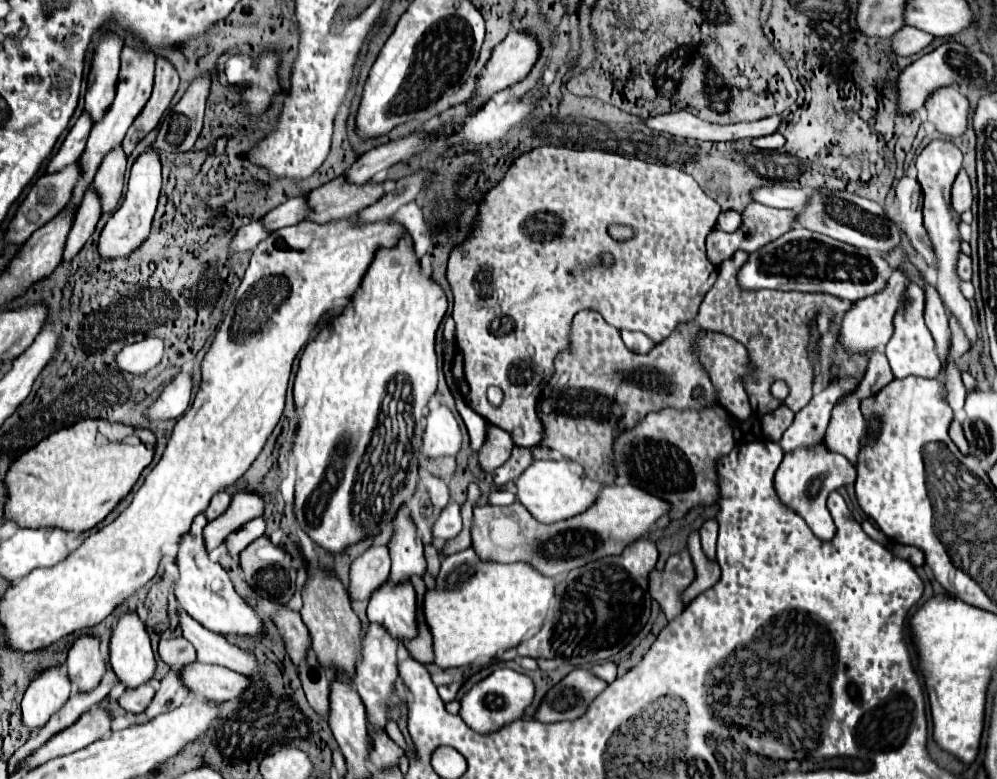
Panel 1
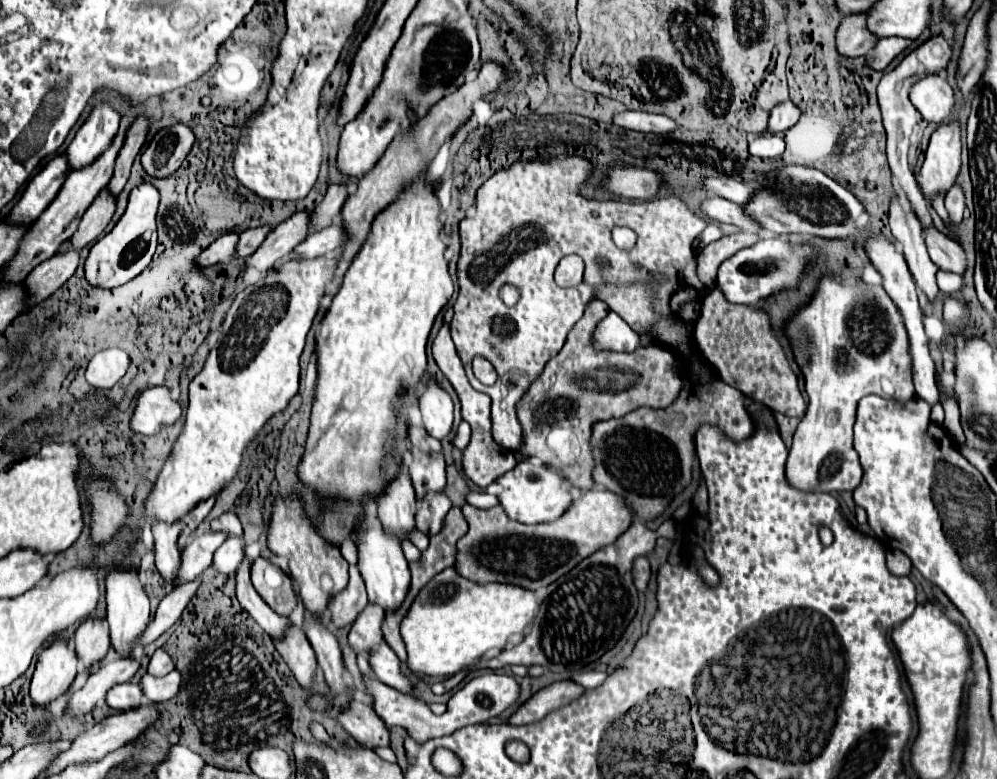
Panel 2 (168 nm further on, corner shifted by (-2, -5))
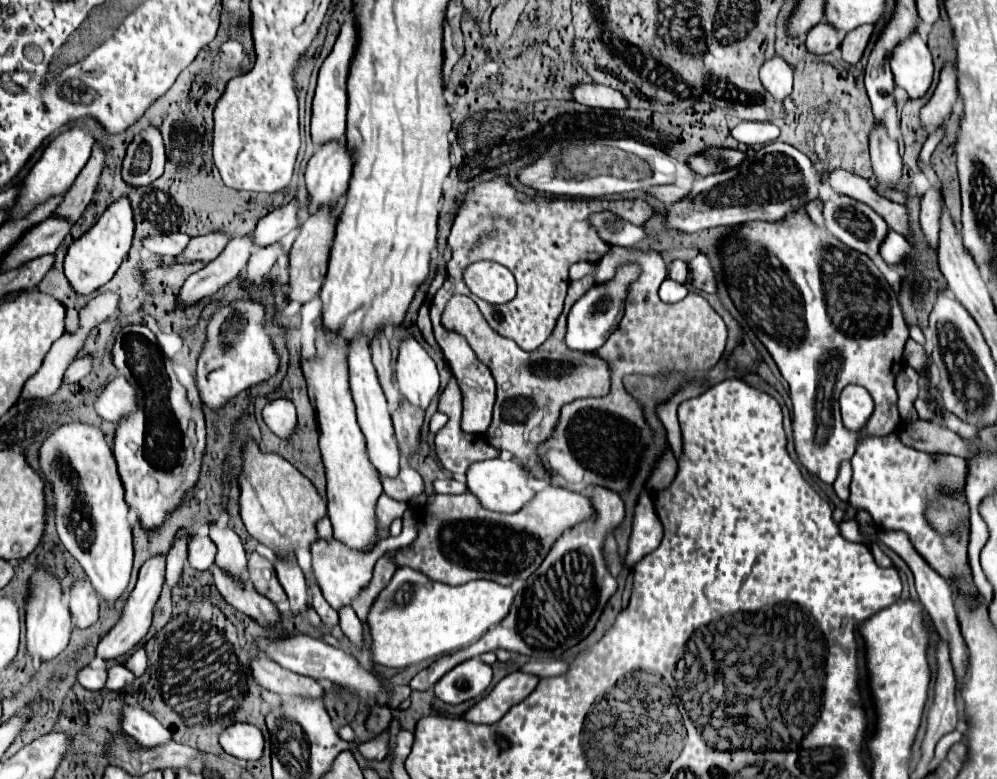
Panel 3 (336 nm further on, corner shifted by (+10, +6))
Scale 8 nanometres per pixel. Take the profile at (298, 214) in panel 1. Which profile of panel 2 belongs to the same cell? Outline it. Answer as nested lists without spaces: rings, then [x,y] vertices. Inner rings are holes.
[[[256,227],[256,229],[246,229],[238,235],[238,245],[234,257],[248,257],[256,251],[256,247],[262,243],[262,239],[268,235],[272,227]]]

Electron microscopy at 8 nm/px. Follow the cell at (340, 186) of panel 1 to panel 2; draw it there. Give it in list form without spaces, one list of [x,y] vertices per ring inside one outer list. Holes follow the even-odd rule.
[[[306,211],[294,213],[290,219],[276,225],[274,231],[266,235],[262,245],[250,257],[246,257],[246,269],[252,267],[260,273],[266,273],[278,261],[286,259],[288,253],[308,235],[308,231],[310,231],[308,213]]]

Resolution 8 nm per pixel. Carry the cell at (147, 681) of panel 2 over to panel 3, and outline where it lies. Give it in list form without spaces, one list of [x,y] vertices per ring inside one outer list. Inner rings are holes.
[[[116,664],[108,670],[108,682],[106,688],[108,690],[122,690],[124,686],[132,684],[136,680],[136,676],[124,666],[124,664]]]

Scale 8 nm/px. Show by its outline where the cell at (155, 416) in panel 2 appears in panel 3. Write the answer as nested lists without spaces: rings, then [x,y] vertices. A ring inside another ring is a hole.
[[[116,376],[104,386],[94,406],[104,420],[118,422],[122,416],[130,416],[130,412],[138,408],[136,400],[138,396],[134,392],[134,386],[130,386],[124,376]]]

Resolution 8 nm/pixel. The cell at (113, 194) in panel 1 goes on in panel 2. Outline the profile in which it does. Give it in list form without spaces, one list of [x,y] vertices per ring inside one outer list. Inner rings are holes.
[[[102,189],[102,193],[98,195],[98,199],[94,199],[94,203],[84,213],[82,221],[78,223],[78,229],[72,233],[70,239],[66,239],[58,247],[56,253],[80,251],[90,241],[94,241],[106,229],[106,225],[110,223],[112,215],[114,215],[114,209],[116,209],[116,197],[112,197],[106,189]]]

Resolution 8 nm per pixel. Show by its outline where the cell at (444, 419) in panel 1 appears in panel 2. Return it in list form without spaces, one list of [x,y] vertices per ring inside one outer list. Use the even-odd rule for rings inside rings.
[[[430,377],[426,391],[420,395],[420,413],[426,431],[436,437],[444,439],[452,429],[452,399],[448,391]]]

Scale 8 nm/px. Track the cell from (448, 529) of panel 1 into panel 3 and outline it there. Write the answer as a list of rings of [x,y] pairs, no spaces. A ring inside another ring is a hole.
[[[402,466],[396,478],[384,478],[382,486],[384,486],[384,492],[398,502],[410,502],[412,498],[424,494],[422,476],[410,466]]]

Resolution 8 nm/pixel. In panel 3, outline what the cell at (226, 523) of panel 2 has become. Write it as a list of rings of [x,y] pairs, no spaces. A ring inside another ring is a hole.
[[[216,522],[208,524],[210,538],[218,546],[216,554],[216,566],[222,568],[228,576],[234,576],[234,580],[242,582],[242,572],[246,568],[246,552],[242,548],[240,536],[232,528],[220,528]]]

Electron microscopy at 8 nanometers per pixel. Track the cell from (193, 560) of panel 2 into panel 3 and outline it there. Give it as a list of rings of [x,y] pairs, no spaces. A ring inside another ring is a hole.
[[[158,554],[158,556],[152,556],[148,562],[144,562],[144,566],[140,568],[140,576],[138,576],[138,582],[136,582],[136,588],[134,592],[130,594],[126,606],[124,606],[124,612],[122,612],[122,618],[118,620],[118,624],[100,640],[98,648],[96,648],[96,656],[100,660],[118,660],[120,656],[126,656],[130,654],[130,650],[146,636],[146,632],[150,630],[150,624],[152,624],[152,610],[160,598],[160,592],[162,592],[162,584],[164,584],[164,566],[166,566],[166,556],[164,554]]]

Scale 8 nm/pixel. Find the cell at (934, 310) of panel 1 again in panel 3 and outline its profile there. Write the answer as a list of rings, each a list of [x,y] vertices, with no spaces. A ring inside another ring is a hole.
[[[876,126],[870,134],[870,156],[878,188],[884,192],[896,190],[902,178],[902,160],[898,154],[898,144],[888,138],[884,126]]]

